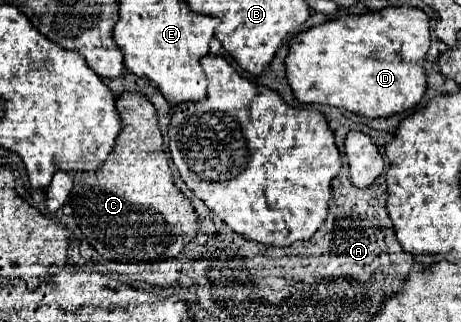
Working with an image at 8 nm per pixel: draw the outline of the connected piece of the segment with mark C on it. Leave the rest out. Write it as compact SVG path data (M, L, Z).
M122 93L116 99L116 109L122 119L122 131L116 137L114 151L96 171L76 171L72 175L74 189L68 203L74 209L74 219L84 231L88 243L108 261L120 263L158 263L176 259L198 231L198 215L192 203L174 187L172 171L162 149L162 133L154 105L140 93Z

